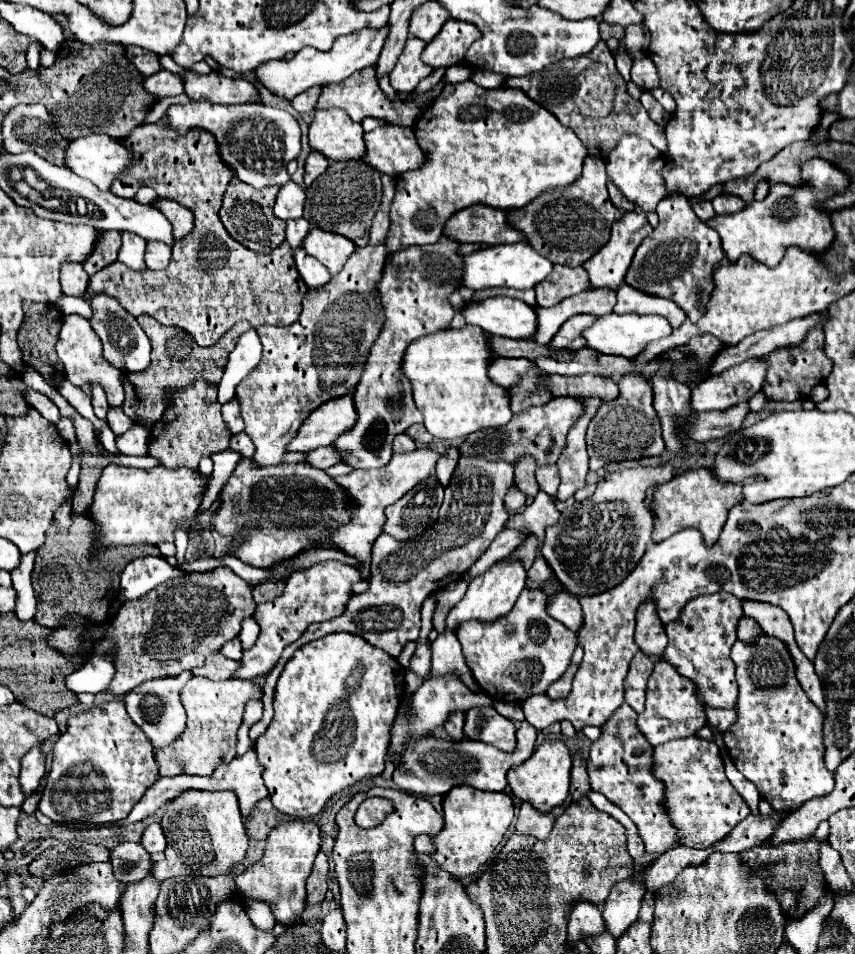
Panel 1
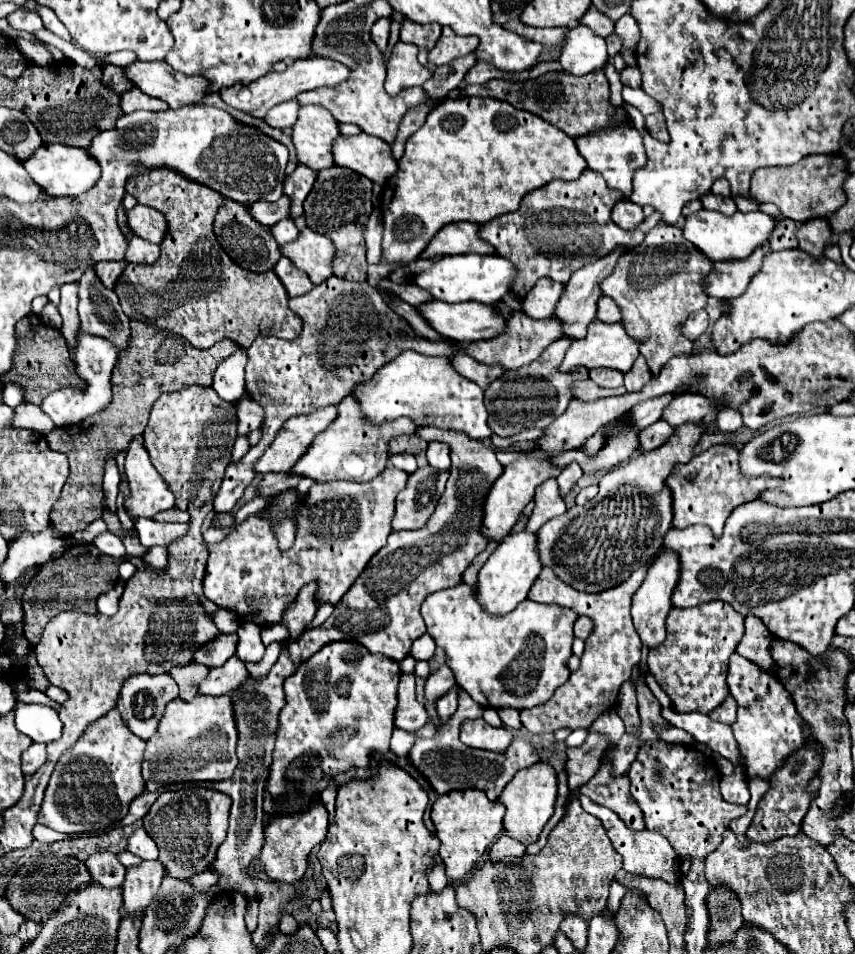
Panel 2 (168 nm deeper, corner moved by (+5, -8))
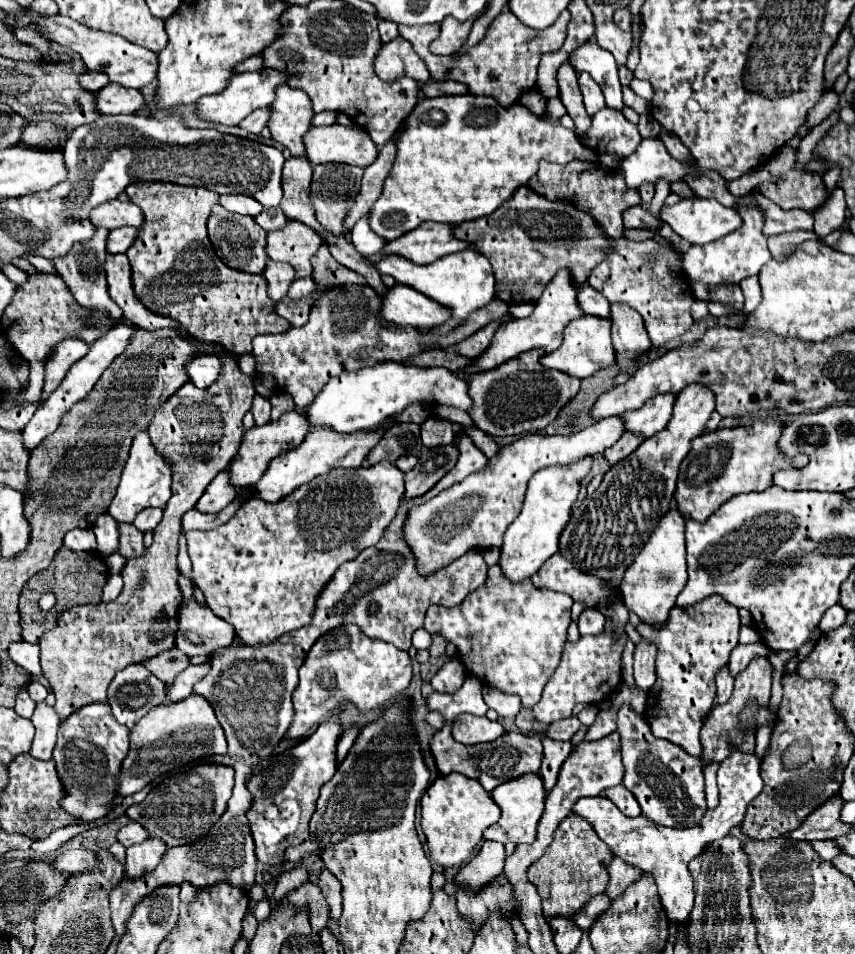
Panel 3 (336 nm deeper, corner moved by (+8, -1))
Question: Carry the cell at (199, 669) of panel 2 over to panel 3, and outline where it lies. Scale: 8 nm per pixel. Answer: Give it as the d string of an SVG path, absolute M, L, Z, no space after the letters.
M169 649L169 653L159 653L157 657L145 661L147 669L157 675L163 683L171 685L175 681L175 677L185 671L191 663L189 657L185 653L181 653L179 649Z

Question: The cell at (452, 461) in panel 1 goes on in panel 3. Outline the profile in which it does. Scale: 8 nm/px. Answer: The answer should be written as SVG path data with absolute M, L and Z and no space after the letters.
M429 417L421 423L421 441L425 447L435 449L441 445L449 445L453 441L453 423L439 417Z

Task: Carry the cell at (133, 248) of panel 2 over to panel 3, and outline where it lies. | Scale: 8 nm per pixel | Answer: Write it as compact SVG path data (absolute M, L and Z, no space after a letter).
M121 227L121 229L113 229L109 233L109 241L107 241L107 251L109 253L125 253L135 241L137 241L137 229L133 227Z

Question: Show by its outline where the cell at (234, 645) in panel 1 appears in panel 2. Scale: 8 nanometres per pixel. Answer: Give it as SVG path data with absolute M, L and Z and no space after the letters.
M218 634L210 644L204 644L194 654L194 662L200 662L208 668L222 666L228 658L236 654L236 634Z

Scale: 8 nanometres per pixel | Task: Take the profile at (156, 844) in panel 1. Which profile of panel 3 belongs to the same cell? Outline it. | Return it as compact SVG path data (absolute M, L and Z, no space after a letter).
M129 821L119 833L117 833L117 841L123 845L123 847L131 847L131 845L137 845L137 843L143 843L149 839L149 833L137 823L137 821Z

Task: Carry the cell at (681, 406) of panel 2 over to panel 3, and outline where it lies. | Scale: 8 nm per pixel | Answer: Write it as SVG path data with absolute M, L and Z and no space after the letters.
M659 393L657 397L649 399L641 409L625 411L621 415L625 419L625 429L633 433L641 433L643 437L649 437L661 431L669 423L673 405L675 405L673 393Z

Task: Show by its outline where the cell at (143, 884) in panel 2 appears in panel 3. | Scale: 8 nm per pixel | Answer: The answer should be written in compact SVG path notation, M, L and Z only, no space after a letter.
M151 837L149 841L143 841L141 845L129 847L127 863L125 863L125 877L139 879L151 873L157 867L157 863L163 859L165 851L167 851L167 845L163 841L157 841L157 837Z

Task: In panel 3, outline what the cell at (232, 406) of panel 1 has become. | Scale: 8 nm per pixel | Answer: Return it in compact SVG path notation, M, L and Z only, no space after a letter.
M255 395L253 405L251 405L251 413L253 413L255 425L265 425L269 421L269 415L271 415L271 403L269 403L269 399L263 397L263 395Z

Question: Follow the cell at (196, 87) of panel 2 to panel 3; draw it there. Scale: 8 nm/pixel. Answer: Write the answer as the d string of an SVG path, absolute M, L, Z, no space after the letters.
M25 9L25 15L21 19L15 19L11 15L7 15L7 17L9 17L9 27L21 27L21 25L27 25L27 23L39 23L45 29L45 33L51 33L55 43L63 45L69 51L79 53L89 71L103 71L103 73L109 75L109 79L113 83L119 83L119 85L125 85L125 87L133 87L133 89L143 89L145 85L149 85L151 81L157 79L157 67L159 67L157 53L153 53L153 51L149 51L145 47L133 45L133 43L125 41L123 37L85 29L83 25L77 25L77 21L73 21L69 17L61 17L61 15L37 17L37 13L29 13L29 9Z

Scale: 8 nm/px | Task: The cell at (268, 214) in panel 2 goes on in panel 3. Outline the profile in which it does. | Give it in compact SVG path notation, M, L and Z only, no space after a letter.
M221 195L219 203L233 213L241 213L241 215L251 215L255 217L257 213L263 211L263 205L251 197L251 195Z

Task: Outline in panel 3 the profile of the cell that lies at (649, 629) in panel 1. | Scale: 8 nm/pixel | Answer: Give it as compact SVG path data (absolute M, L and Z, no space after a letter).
M673 511L661 525L657 527L657 533L649 539L649 545L637 555L637 561L627 569L623 581L621 581L621 593L623 601L643 623L655 625L669 617L671 607L675 605L675 599L679 591L685 587L687 581L687 565L685 565L685 519Z

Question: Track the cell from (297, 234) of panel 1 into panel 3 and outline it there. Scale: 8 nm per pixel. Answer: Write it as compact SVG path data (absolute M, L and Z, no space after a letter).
M279 207L261 211L261 213L255 217L255 221L257 221L257 225L261 225L265 231L277 231L277 229L283 229L283 227L287 225L287 217L281 213Z

